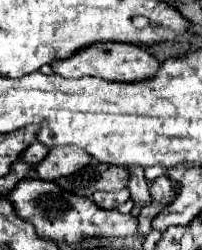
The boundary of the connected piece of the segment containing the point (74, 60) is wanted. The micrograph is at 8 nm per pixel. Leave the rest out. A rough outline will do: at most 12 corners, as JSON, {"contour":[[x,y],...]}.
{"contour":[[97,43],[65,61],[61,77],[135,83],[159,61],[139,45]]}

